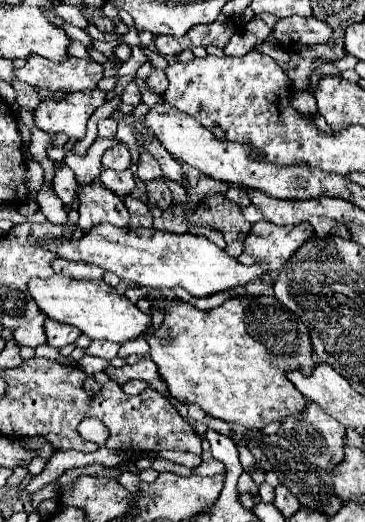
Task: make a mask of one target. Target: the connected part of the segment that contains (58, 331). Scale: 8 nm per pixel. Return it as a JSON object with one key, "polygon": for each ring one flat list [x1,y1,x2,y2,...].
{"polygon":[[46,319,44,329,48,331,48,345,52,345,56,349,74,343,82,335,76,327,60,323,60,321,54,321,54,319]]}

